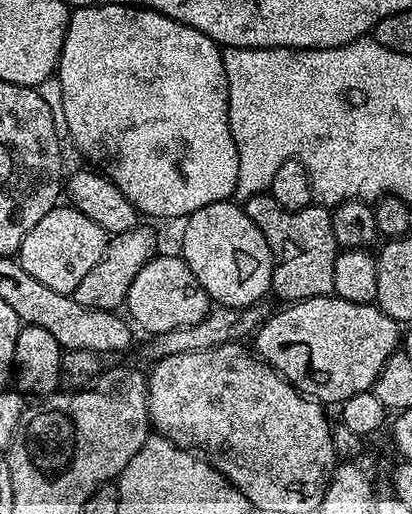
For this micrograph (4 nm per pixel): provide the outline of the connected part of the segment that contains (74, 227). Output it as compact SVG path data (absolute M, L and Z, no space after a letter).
M58 206L43 214L43 218L39 218L37 225L31 229L31 234L23 238L19 259L23 270L27 270L31 278L36 278L43 282L43 286L67 296L77 289L83 278L87 278L91 266L103 258L106 243L106 232L91 222L87 214L72 206Z

